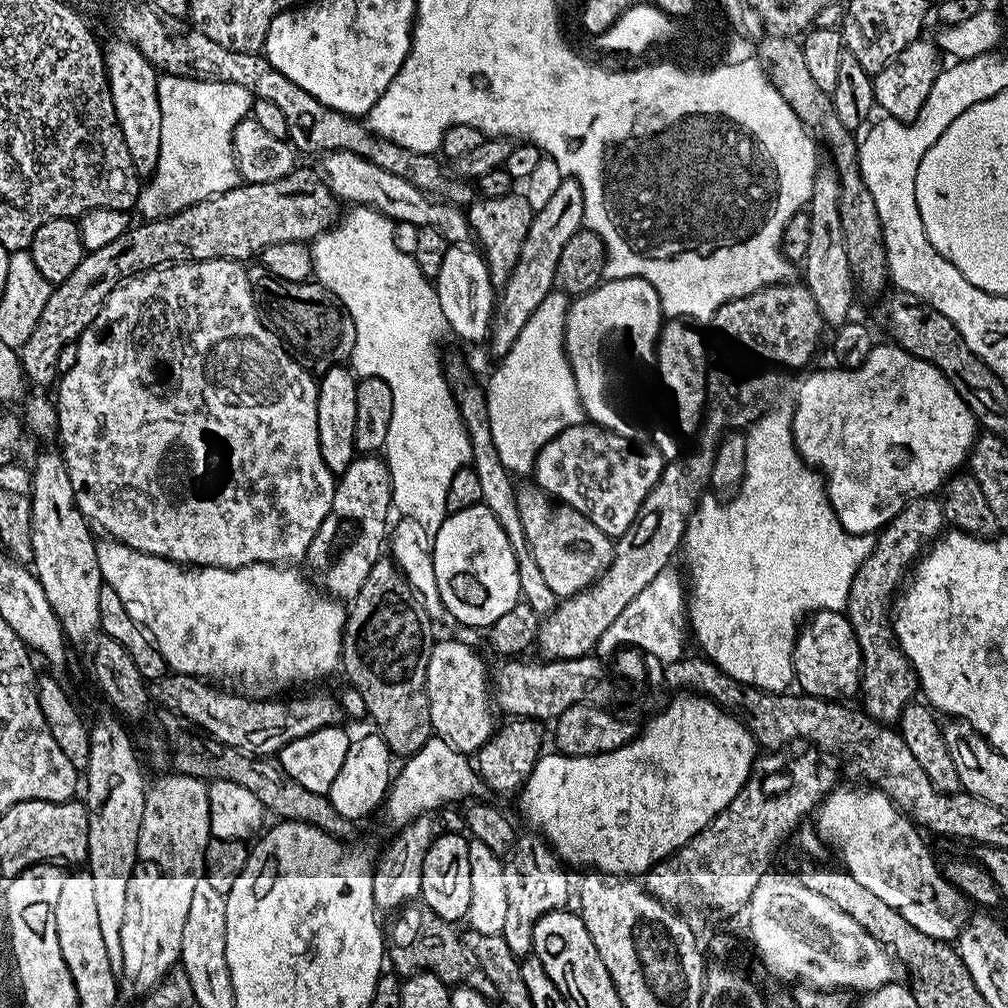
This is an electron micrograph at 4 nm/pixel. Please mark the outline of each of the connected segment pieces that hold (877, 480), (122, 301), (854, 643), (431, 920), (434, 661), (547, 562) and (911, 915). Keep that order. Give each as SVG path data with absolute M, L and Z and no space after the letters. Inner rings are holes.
M877 343L870 350L866 362L857 368L833 367L833 372L816 372L813 376L808 376L804 380L804 385L800 388L800 393L796 396L796 404L792 408L792 441L796 444L796 450L807 464L817 469L824 478L824 486L828 490L828 501L836 512L842 526L847 532L854 534L876 534L883 529L904 509L912 500L917 500L919 496L932 496L943 489L945 481L949 476L959 473L965 467L968 454L972 451L978 435L978 425L976 415L969 410L966 402L950 386L950 382L941 374L934 365L925 360L912 356L906 349L897 346L895 343Z
M212 259L202 261L186 261L184 263L168 263L163 267L152 268L148 272L142 272L131 279L125 279L119 287L113 289L104 304L101 306L100 313L94 318L93 322L79 336L76 348L76 361L72 364L72 369L65 374L60 380L60 389L54 395L54 403L57 412L57 422L59 424L58 440L64 443L62 447L62 455L65 461L72 462L75 456L80 456L76 460L77 468L74 468L74 479L72 489L76 495L76 504L80 507L80 513L85 516L97 529L105 528L107 535L113 540L120 541L121 544L128 544L132 548L138 549L140 552L148 552L152 556L163 556L165 560L175 560L185 566L207 566L210 568L241 568L247 564L274 564L277 566L287 565L289 562L300 562L296 560L304 560L308 554L308 547L312 545L312 539L318 534L318 530L322 526L322 522L330 514L332 509L332 499L336 493L337 477L326 466L326 462L322 458L322 450L318 442L318 380L313 373L308 372L296 360L295 356L288 351L287 347L282 343L275 331L262 319L261 313L258 311L256 297L252 291L252 283L248 280L248 268L241 261L227 259ZM260 340L262 347L268 347L272 358L270 364L264 360L258 364L257 360L252 358L246 364L240 362L238 364L228 364L224 369L214 369L212 376L214 379L224 380L224 388L216 388L214 381L209 380L204 373L204 362L208 358L208 354L212 353L216 348L224 348L226 346L236 346L240 342L256 342Z
M813 612L799 629L792 651L792 675L799 691L825 700L839 701L860 692L860 674L864 663L858 638L844 612Z
M423 906L413 916L400 920L396 924L397 936L391 937L386 952L396 952L396 962L392 965L401 977L415 976L417 971L434 974L442 983L449 986L473 988L478 994L492 998L496 996L494 982L484 979L482 970L476 965L476 959L465 946L461 933L455 932L449 921L438 918L434 910Z
M440 640L431 645L426 663L426 687L433 733L462 753L479 752L494 734L492 712L488 709L490 672L488 676L483 658L472 652L470 645L463 644L460 640Z
M534 482L517 487L516 501L518 514L522 518L524 543L534 562L538 562L538 570L542 570L550 590L554 590L558 598L583 592L604 575L612 564L613 537L598 530L598 526L594 526L590 518L586 518L569 504L554 502L553 497Z
M836 788L828 797L825 795L819 801L820 809L816 812L815 835L840 855L839 863L843 871L849 872L858 886L866 886L866 890L882 898L886 906L898 910L898 914L902 914L902 918L906 918L914 930L922 930L922 934L930 934L930 938L935 940L955 941L970 915L969 901L952 883L944 879L938 864L936 868L931 850L920 837L921 829L880 789L864 788Z

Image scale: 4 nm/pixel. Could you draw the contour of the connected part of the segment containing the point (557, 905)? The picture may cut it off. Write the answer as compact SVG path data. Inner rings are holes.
M539 834L521 835L504 860L506 874L506 926L502 933L506 946L518 958L523 958L532 950L534 926L538 918L548 912L559 912L567 909L568 876L565 865L552 847Z

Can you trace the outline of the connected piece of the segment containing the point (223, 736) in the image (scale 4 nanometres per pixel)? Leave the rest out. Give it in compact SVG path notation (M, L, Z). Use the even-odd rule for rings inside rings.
M165 674L151 681L150 696L162 709L175 713L219 743L251 757L271 757L290 742L319 728L337 723L340 708L328 696L300 696L297 700L247 700L232 692L211 688L207 679L183 674Z

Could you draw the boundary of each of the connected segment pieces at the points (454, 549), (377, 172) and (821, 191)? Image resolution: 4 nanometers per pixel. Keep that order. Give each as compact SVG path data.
M482 502L445 515L442 526L431 540L434 578L437 579L444 611L449 617L452 615L458 623L468 628L487 630L494 622L498 622L498 618L502 618L502 614L506 614L506 610L521 603L516 552L512 549L510 538L506 538L506 530L502 530L498 518L494 518L494 514Z
M346 150L323 153L319 160L319 175L337 201L349 200L349 205L352 206L374 208L393 222L401 220L416 228L437 228L450 242L464 242L470 236L467 215L457 205L433 198L429 193L406 182L406 178L390 174L390 170L382 170L382 166L374 166L366 158Z
M831 167L815 169L806 205L810 218L810 247L806 250L806 258L802 265L803 283L810 290L825 325L834 330L847 323L852 298L856 295L855 281L852 279L849 259L846 258L842 221L839 218L839 186L840 182Z

